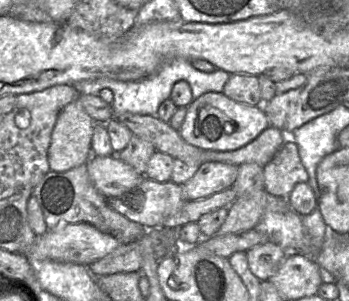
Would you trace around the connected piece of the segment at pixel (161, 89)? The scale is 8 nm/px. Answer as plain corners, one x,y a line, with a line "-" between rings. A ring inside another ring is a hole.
175,59
164,63
154,74
137,81
120,81
108,77
97,78
77,82
73,87
79,94
99,96
102,89
107,88
113,92
114,99
112,107
114,113
133,113
140,115
156,116
159,106
165,100
170,99
171,91
175,83
184,80
189,83
194,99
209,92
221,93
224,85
231,74
226,71
216,69
214,72
205,73
195,69
190,61

